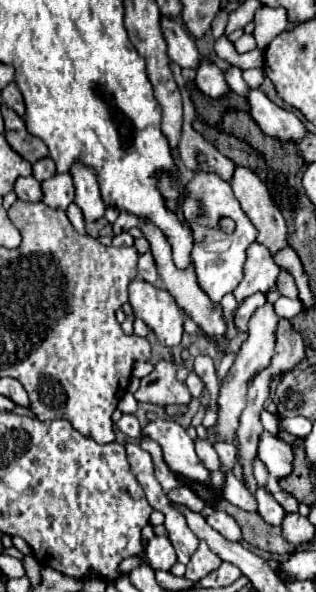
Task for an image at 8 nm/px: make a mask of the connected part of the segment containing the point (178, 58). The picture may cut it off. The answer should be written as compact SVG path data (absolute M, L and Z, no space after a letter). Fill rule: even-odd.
M162 18L162 32L168 42L168 56L182 68L198 68L200 66L200 52L192 36L172 18Z

